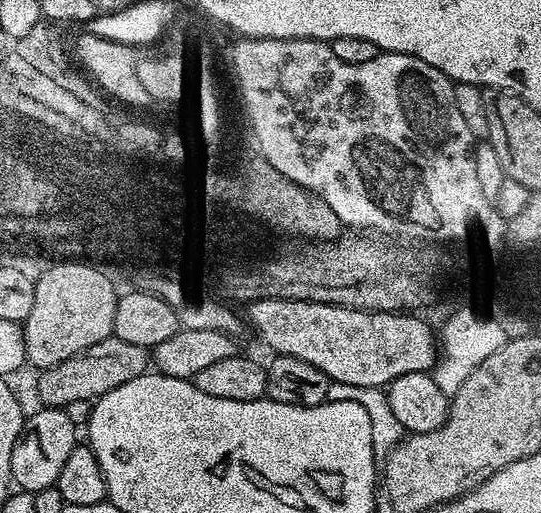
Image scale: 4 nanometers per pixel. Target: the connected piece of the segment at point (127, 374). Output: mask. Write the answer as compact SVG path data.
M113 336L86 348L80 354L70 356L70 360L62 360L62 364L54 364L48 370L39 371L36 394L40 397L39 405L44 408L66 408L74 404L74 400L93 403L106 396L106 392L122 388L122 384L149 373L149 370L149 347L126 344L126 340Z

